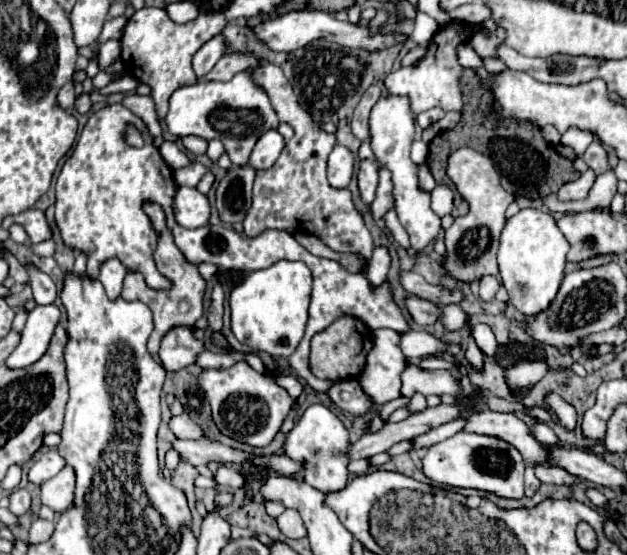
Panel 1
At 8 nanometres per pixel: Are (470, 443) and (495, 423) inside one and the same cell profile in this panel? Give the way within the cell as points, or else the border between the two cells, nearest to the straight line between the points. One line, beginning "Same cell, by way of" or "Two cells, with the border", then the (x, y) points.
Two cells, with the border (462, 431), (493, 436), (508, 442), (508, 444), (511, 444), (520, 452), (526, 464)

